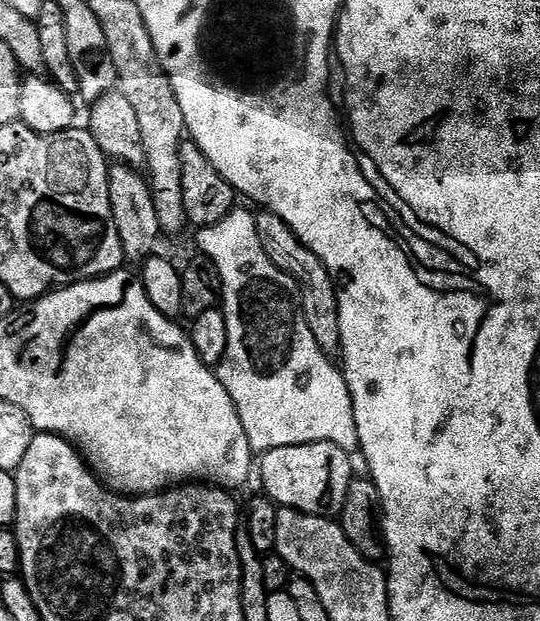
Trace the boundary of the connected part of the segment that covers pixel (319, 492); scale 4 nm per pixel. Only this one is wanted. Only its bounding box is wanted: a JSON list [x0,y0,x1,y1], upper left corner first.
[260,440,352,515]

